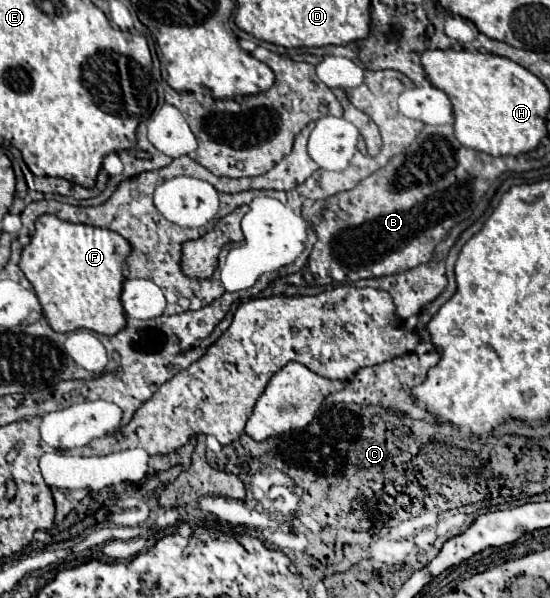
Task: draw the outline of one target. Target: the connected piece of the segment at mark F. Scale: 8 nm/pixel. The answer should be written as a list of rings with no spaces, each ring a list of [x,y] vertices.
[[[44,214],[36,220],[36,232],[30,244],[24,246],[18,266],[34,286],[42,312],[54,332],[86,328],[112,336],[126,324],[120,292],[128,252],[130,244],[112,230],[72,224],[54,214]]]

